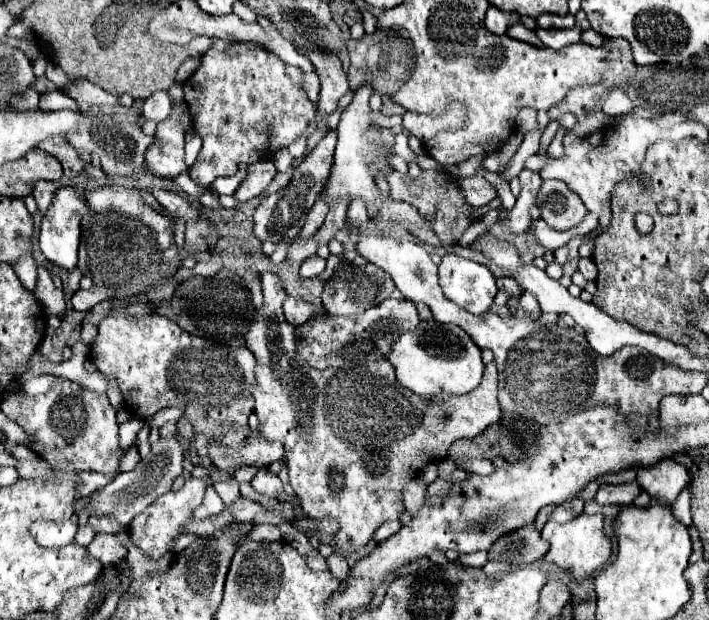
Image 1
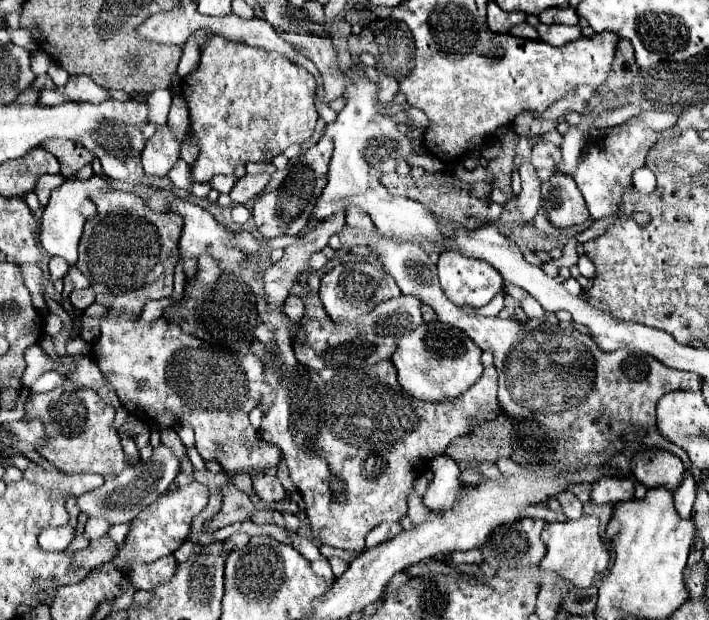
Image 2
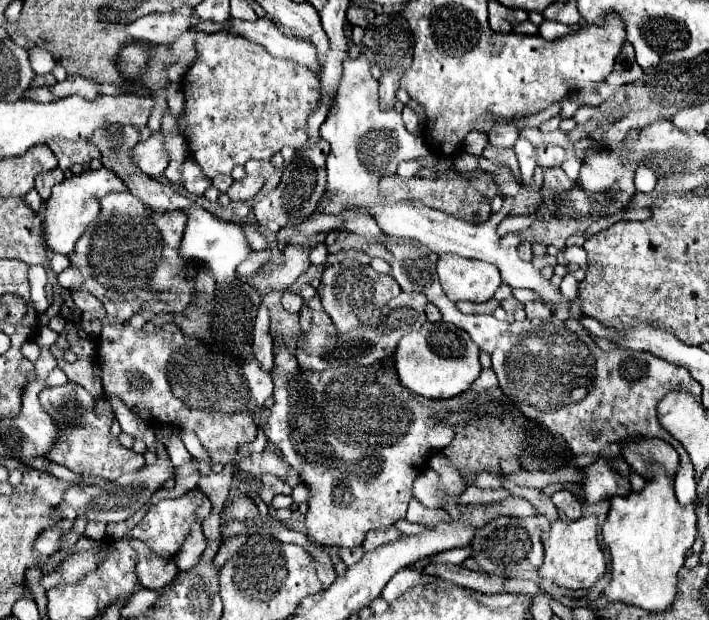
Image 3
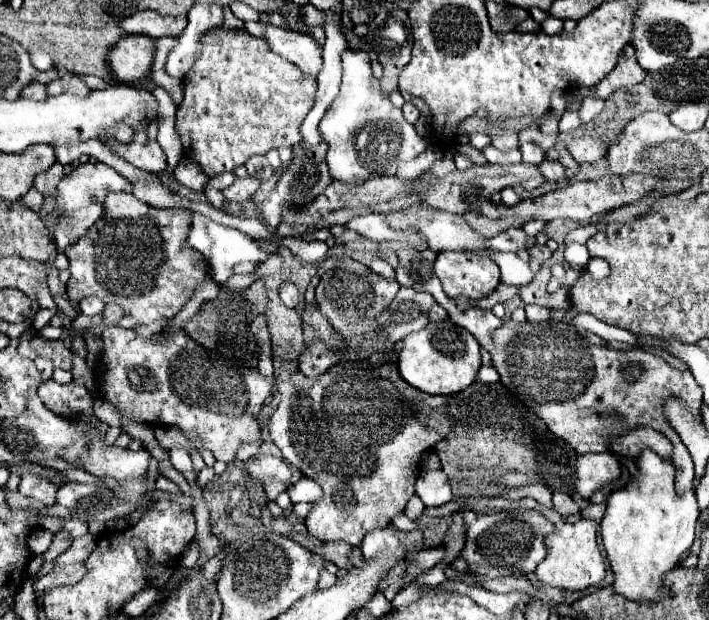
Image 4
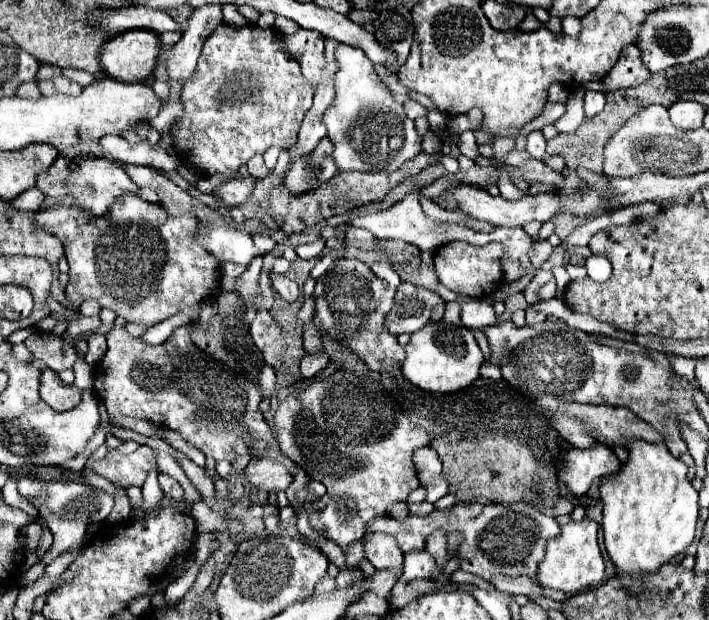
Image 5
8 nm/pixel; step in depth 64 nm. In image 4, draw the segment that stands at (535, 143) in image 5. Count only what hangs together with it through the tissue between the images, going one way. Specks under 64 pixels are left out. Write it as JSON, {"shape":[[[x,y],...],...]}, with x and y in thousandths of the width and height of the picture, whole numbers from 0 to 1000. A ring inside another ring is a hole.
{"shape":[[[750,229],[733,232],[733,245],[736,245],[736,265],[742,268],[759,268],[767,258],[767,242]]]}

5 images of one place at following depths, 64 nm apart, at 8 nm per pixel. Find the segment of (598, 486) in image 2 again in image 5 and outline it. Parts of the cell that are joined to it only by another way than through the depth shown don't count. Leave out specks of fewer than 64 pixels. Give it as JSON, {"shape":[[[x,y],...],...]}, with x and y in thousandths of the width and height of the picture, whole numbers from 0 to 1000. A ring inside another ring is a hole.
{"shape":[[[841,716],[832,726],[804,723],[795,732],[795,755],[790,774],[810,800],[824,800],[838,774],[874,761],[872,735],[852,716]]]}

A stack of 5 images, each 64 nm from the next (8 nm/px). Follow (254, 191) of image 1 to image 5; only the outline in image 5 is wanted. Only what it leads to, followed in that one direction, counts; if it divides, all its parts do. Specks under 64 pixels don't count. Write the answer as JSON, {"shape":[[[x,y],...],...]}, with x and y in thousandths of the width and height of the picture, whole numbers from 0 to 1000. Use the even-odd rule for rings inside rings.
{"shape":[[[327,287],[324,294],[313,297],[305,310],[322,335],[330,335],[341,329],[355,313],[355,306],[358,306],[358,294],[353,294],[350,287]]]}

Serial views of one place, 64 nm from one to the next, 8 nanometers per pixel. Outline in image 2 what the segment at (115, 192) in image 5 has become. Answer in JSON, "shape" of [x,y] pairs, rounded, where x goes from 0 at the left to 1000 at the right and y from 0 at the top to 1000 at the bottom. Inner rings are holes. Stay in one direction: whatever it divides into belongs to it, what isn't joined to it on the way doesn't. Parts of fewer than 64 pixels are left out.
{"shape":[[[130,284],[124,290],[93,290],[85,303],[79,303],[71,316],[71,326],[59,345],[56,355],[56,397],[71,413],[85,413],[96,423],[96,429],[107,426],[110,416],[110,387],[116,381],[118,358],[135,345],[135,332],[130,326],[130,316],[138,310],[150,310],[155,303],[155,294],[144,284]]]}

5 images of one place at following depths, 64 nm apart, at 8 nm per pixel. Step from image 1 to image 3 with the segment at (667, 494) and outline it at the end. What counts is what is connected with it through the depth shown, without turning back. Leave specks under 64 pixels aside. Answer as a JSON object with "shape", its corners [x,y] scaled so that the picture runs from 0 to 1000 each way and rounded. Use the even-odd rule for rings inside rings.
{"shape":[[[911,706],[906,713],[889,713],[877,723],[877,735],[889,748],[889,755],[903,765],[908,774],[920,771],[920,748],[928,748],[937,755],[937,761],[951,771],[956,761],[959,735],[956,729],[928,706]]]}

